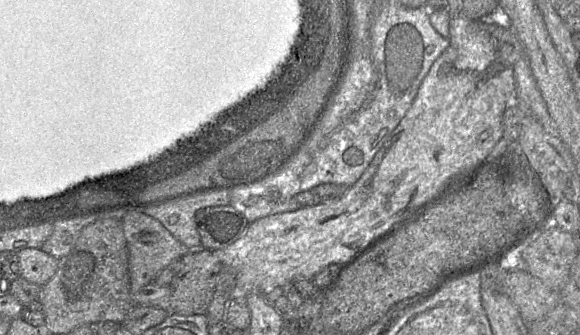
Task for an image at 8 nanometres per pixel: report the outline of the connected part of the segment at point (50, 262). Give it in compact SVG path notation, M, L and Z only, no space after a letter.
M24 249L16 254L19 262L19 276L40 287L55 274L58 259L41 249Z

